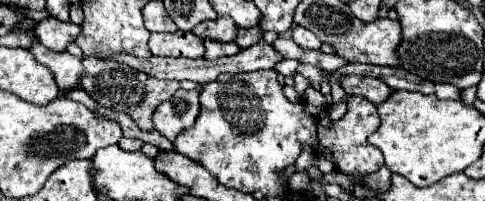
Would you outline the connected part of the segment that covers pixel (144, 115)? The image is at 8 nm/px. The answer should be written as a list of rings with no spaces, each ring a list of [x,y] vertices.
[[[86,57],[84,59],[84,75],[82,75],[82,89],[94,97],[100,105],[116,109],[116,111],[126,111],[140,129],[154,129],[152,125],[152,113],[154,109],[170,99],[178,89],[178,81],[160,81],[154,77],[148,77],[144,73],[136,73],[134,69],[128,69],[126,65],[116,65],[116,61],[104,61],[96,57]]]

